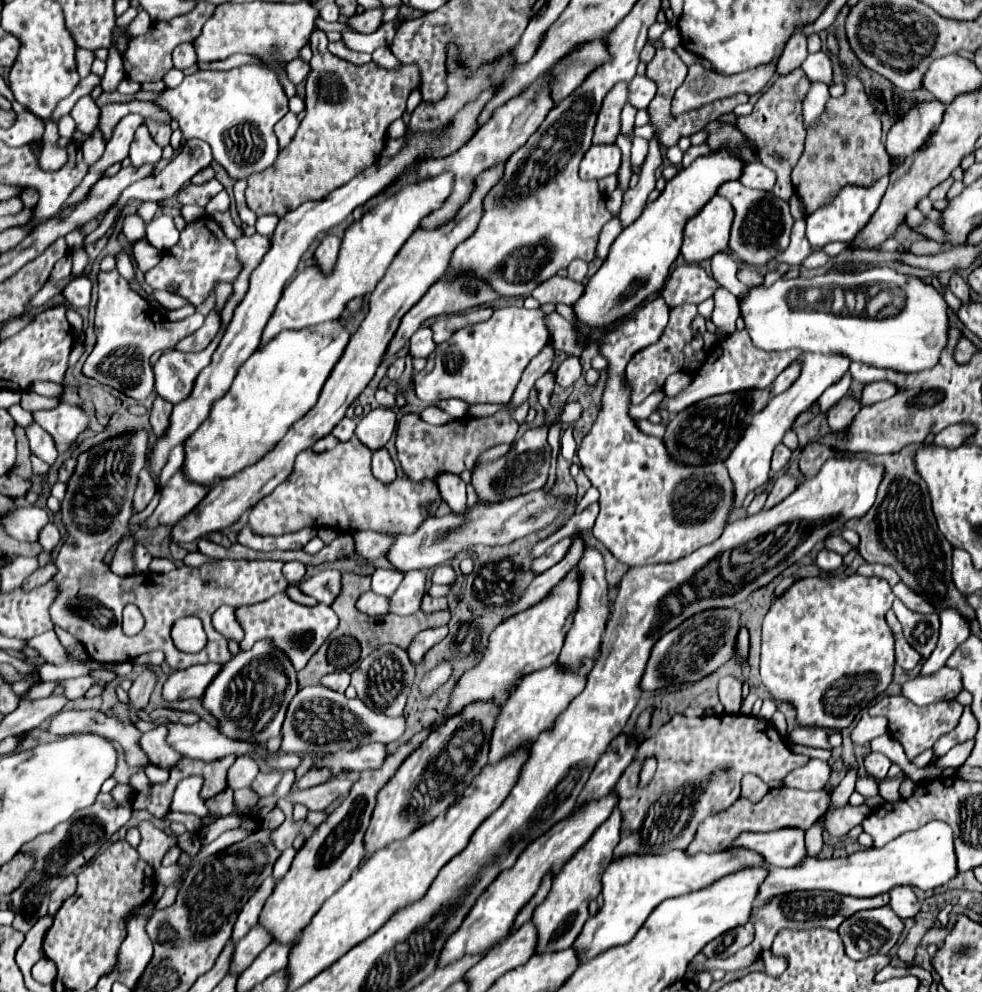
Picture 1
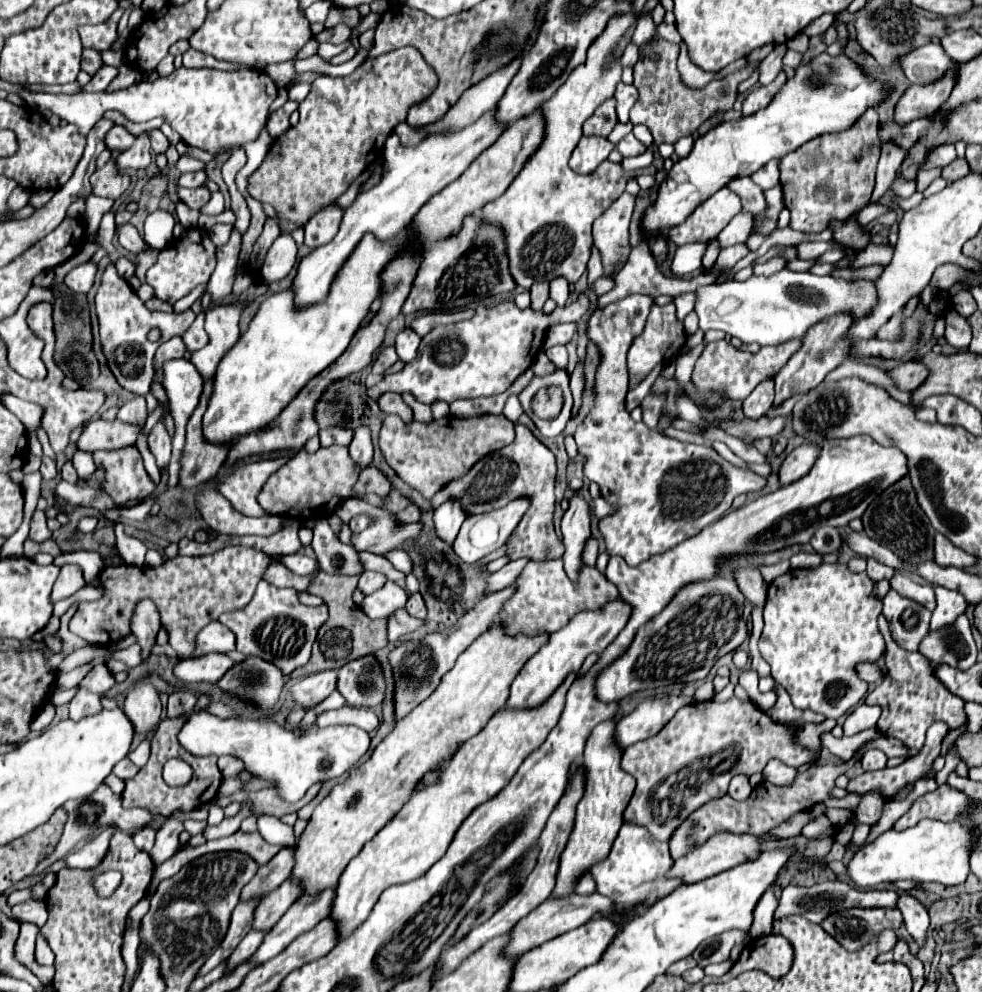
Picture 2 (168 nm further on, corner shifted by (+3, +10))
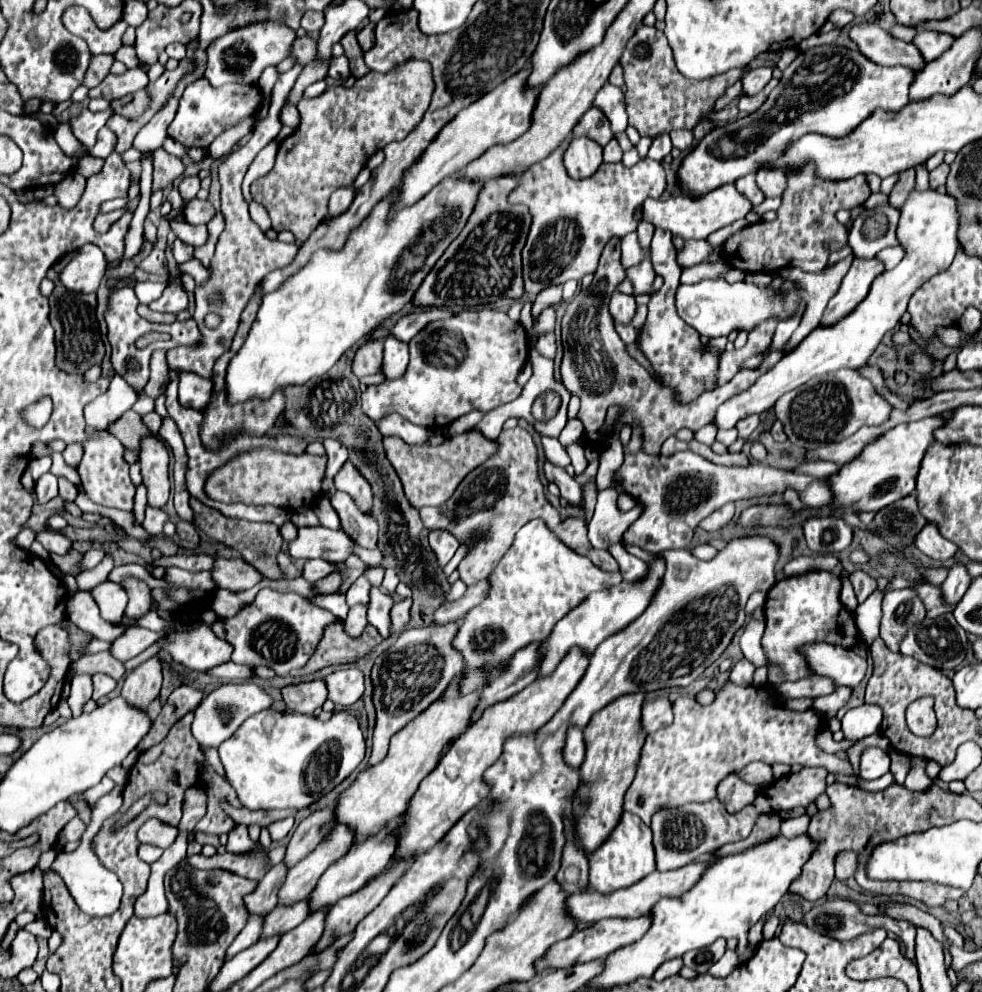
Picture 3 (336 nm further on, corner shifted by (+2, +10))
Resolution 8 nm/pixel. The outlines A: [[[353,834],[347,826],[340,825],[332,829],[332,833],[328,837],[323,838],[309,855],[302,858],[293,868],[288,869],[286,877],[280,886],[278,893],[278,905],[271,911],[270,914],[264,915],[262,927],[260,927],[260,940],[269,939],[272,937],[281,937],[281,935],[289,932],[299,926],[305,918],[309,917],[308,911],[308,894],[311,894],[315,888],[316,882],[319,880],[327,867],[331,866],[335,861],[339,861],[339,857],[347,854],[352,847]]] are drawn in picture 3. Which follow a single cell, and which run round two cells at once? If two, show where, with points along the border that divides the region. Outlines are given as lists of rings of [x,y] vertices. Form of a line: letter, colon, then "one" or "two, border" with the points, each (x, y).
A: two, border (307, 899), (297, 901), (292, 905), (278, 905)

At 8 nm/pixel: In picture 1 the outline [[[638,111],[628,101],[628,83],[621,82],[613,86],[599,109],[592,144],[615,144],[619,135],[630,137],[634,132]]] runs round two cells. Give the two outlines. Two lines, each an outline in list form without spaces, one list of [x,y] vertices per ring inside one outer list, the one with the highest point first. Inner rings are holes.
[[[628,83],[613,86],[605,95],[594,127],[592,144],[615,144],[621,132],[621,110],[628,101]]]
[[[627,101],[623,107],[623,110],[621,110],[621,132],[619,135],[630,137],[630,135],[634,132],[634,121],[639,110],[632,106],[630,101]]]

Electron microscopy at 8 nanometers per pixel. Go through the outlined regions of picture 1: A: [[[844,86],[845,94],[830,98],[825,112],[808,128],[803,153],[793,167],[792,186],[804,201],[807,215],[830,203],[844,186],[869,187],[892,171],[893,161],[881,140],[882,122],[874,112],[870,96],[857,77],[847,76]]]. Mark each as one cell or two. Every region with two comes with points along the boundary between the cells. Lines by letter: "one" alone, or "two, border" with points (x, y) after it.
A: one

